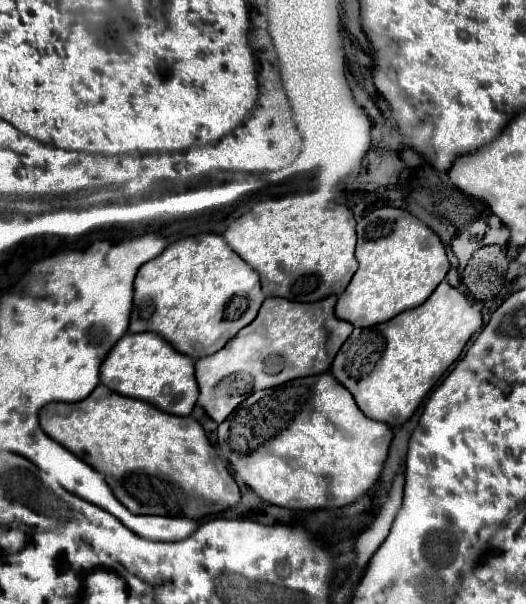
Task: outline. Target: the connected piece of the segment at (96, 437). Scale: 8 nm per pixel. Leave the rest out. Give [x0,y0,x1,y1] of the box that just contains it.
[39,385,239,519]

